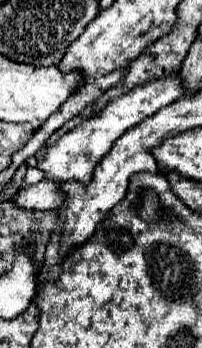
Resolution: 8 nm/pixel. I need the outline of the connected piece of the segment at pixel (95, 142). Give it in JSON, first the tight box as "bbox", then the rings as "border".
{"bbox":[37,73,185,187],"border":[[[169,73],[167,77],[149,81],[147,85],[133,87],[123,97],[111,99],[101,109],[101,113],[89,117],[87,121],[83,121],[81,125],[73,127],[63,137],[59,137],[57,143],[53,147],[49,147],[45,157],[37,163],[37,169],[41,169],[45,173],[45,179],[49,179],[53,183],[67,183],[67,181],[75,179],[75,181],[79,181],[81,185],[87,187],[93,179],[93,171],[99,165],[99,161],[111,151],[113,143],[125,131],[129,131],[131,127],[135,127],[143,119],[155,115],[159,109],[175,103],[183,95],[185,95],[185,87],[183,87],[183,81],[181,81],[179,73]]]}

